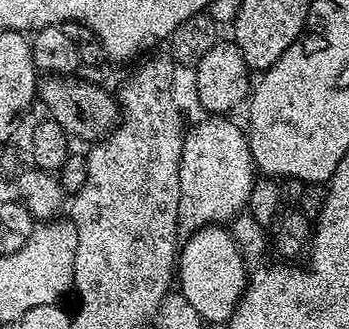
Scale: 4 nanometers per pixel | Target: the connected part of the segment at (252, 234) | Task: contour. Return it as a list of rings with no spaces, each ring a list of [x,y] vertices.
[[[247,193],[245,200],[242,200],[244,209],[236,219],[229,220],[228,223],[214,223],[208,220],[202,223],[197,230],[199,233],[216,233],[220,235],[229,235],[229,243],[234,242],[240,247],[239,259],[243,266],[239,269],[239,282],[245,287],[253,283],[253,278],[261,275],[273,275],[278,269],[301,268],[305,265],[305,255],[297,251],[297,254],[287,255],[281,251],[277,235],[281,234],[281,226],[284,226],[289,215],[299,215],[301,211],[301,199],[297,201],[285,201],[277,198],[277,208],[273,211],[272,218],[268,222],[262,222],[258,219],[257,212],[253,209],[253,194]]]

